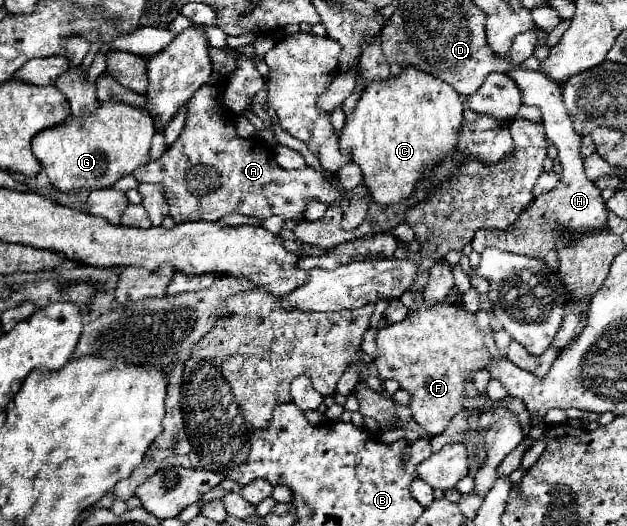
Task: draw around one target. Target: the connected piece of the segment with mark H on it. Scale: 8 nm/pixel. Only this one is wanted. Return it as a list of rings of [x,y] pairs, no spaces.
[[[512,67],[508,71],[508,75],[520,87],[524,103],[536,105],[542,111],[546,137],[558,149],[558,161],[560,161],[564,171],[562,171],[560,183],[552,191],[536,197],[532,201],[532,205],[524,213],[520,213],[520,217],[508,229],[504,229],[504,231],[498,231],[498,229],[496,231],[494,229],[476,231],[476,235],[472,239],[472,249],[482,253],[484,247],[498,247],[502,251],[510,251],[510,253],[518,253],[518,255],[526,255],[526,257],[536,257],[536,259],[544,261],[549,269],[557,271],[559,261],[556,241],[554,241],[556,228],[564,227],[578,234],[588,231],[596,233],[596,231],[608,229],[608,209],[606,209],[604,199],[600,195],[602,191],[584,173],[584,157],[580,157],[582,137],[574,131],[572,119],[566,113],[560,85],[542,71],[526,71],[522,67]]]

